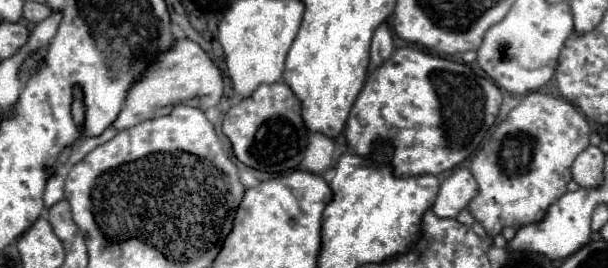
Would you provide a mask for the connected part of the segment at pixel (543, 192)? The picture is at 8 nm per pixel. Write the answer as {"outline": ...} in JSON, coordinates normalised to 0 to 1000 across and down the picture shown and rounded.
{"outline":[[[870,347],[834,429],[834,444],[814,474],[804,526],[798,534],[801,556],[794,541],[794,556],[771,616],[771,638],[788,690],[788,720],[771,757],[771,787],[781,825],[798,847],[801,877],[814,884],[824,869],[827,847],[850,854],[854,840],[887,825],[887,810],[893,810],[893,780],[900,780],[906,750],[916,750],[933,713],[933,683],[939,675],[939,608],[959,556],[969,549],[969,504],[972,489],[959,422],[939,384],[893,347]]]}

